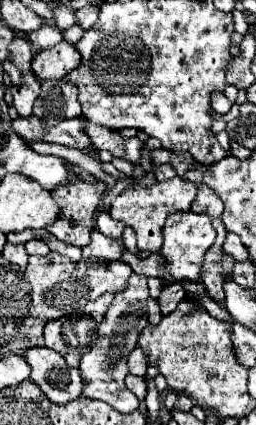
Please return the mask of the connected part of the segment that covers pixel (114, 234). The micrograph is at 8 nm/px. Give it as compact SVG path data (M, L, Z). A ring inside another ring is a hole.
M101 211L99 217L97 217L97 229L109 237L109 239L123 239L123 229L125 229L125 223L121 221L115 221L109 217L107 211Z

